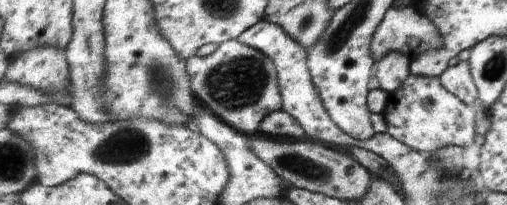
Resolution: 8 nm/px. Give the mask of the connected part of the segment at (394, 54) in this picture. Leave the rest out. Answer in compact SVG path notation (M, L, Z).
M389 51L377 61L377 80L385 92L397 90L401 83L411 73L411 57L399 51Z

